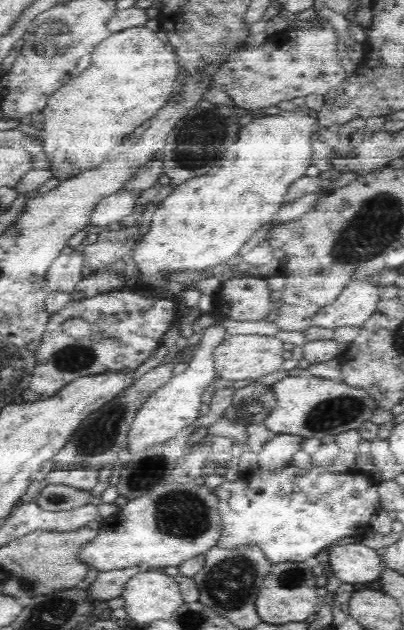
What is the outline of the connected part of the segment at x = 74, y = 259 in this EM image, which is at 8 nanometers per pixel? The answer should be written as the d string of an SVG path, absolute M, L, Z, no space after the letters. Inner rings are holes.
M80 252L60 254L56 257L44 275L48 291L70 295L70 291L76 287L76 283L84 277L82 263L84 263L84 256Z

